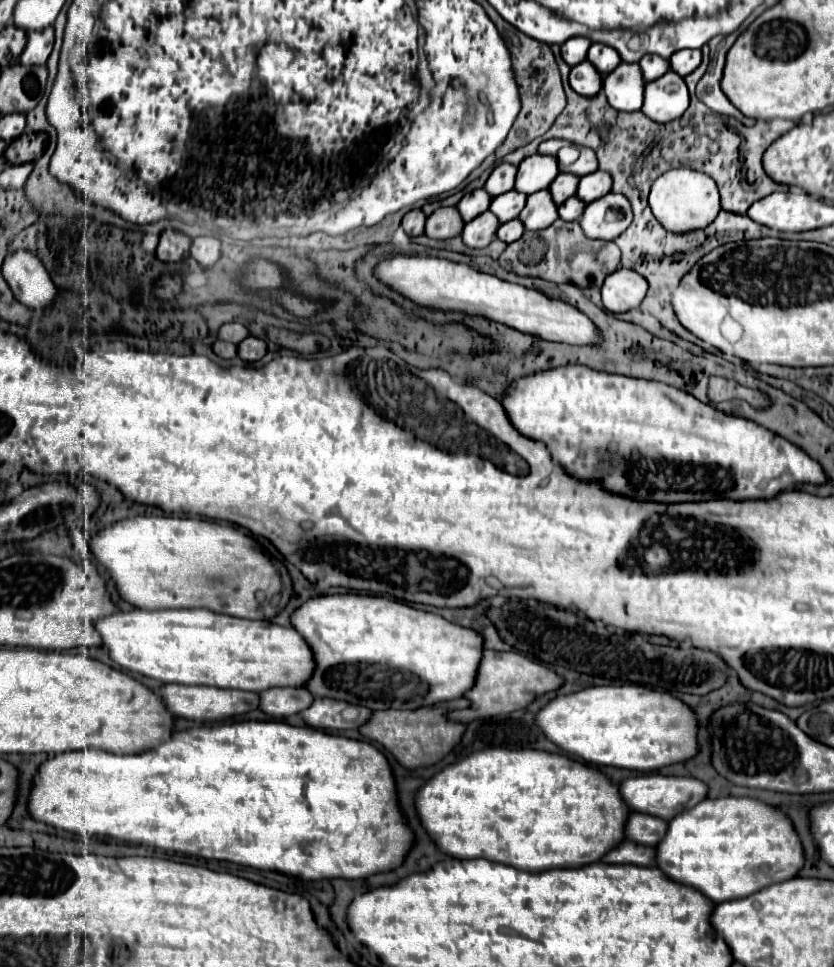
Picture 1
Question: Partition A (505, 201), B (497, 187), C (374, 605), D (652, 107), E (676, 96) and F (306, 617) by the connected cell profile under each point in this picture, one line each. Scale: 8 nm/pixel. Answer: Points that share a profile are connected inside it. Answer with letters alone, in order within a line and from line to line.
A
B
C F
D E

